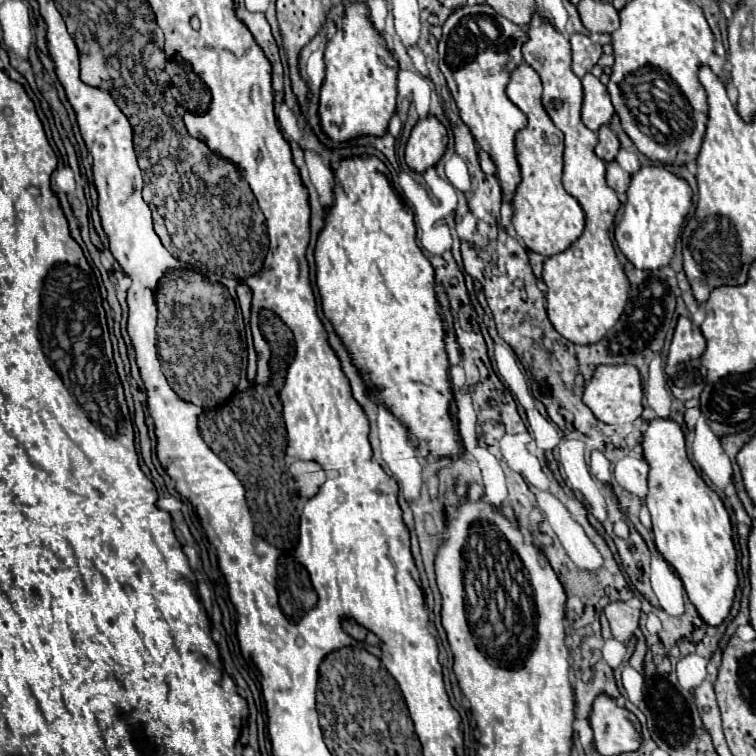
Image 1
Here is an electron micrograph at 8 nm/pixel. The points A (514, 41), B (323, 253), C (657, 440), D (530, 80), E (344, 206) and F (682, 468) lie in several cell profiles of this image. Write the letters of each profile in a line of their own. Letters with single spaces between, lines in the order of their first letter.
A
B E
C F
D

